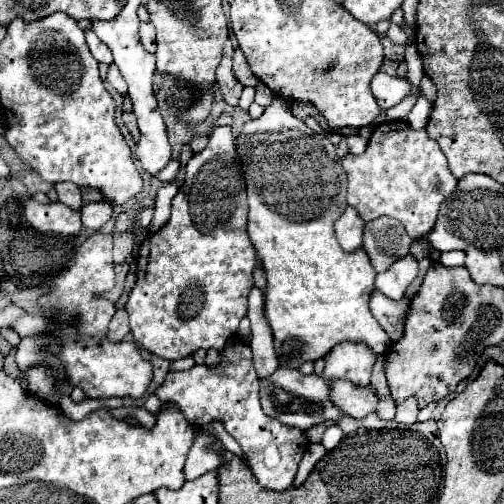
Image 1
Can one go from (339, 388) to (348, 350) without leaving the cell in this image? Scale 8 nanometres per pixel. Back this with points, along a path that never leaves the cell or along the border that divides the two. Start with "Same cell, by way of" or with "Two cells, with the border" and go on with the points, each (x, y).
Two cells, with the border (327, 380), (346, 379), (351, 381), (351, 383), (354, 383), (355, 385), (360, 385), (361, 387), (370, 386)

